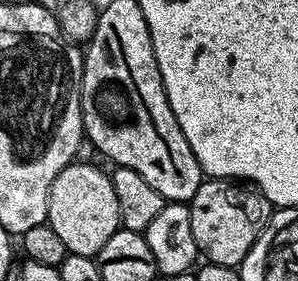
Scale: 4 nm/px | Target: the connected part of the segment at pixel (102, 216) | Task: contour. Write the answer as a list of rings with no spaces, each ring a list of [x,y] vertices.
[[[78,160],[68,165],[59,175],[55,175],[55,183],[51,183],[49,196],[48,225],[63,239],[66,254],[85,255],[96,258],[98,251],[121,228],[119,215],[119,199],[115,195],[112,176],[104,173],[97,165],[88,165]]]

